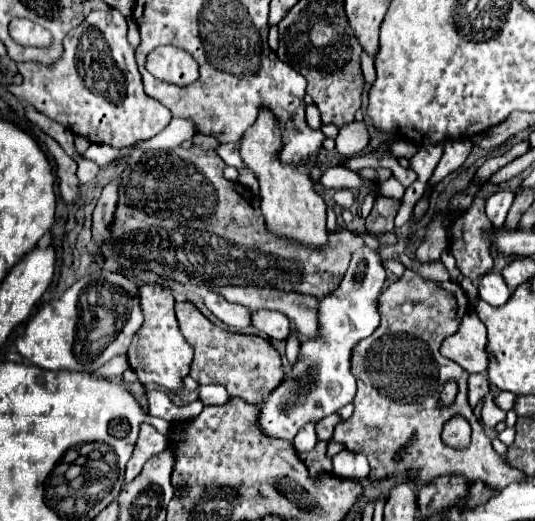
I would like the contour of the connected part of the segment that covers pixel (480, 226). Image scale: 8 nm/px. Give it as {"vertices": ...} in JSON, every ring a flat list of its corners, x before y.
{"vertices":[[475,198,473,206,457,220,449,228,449,250,459,272,469,280,477,280,493,268,489,232,495,226,485,214,485,198]]}

